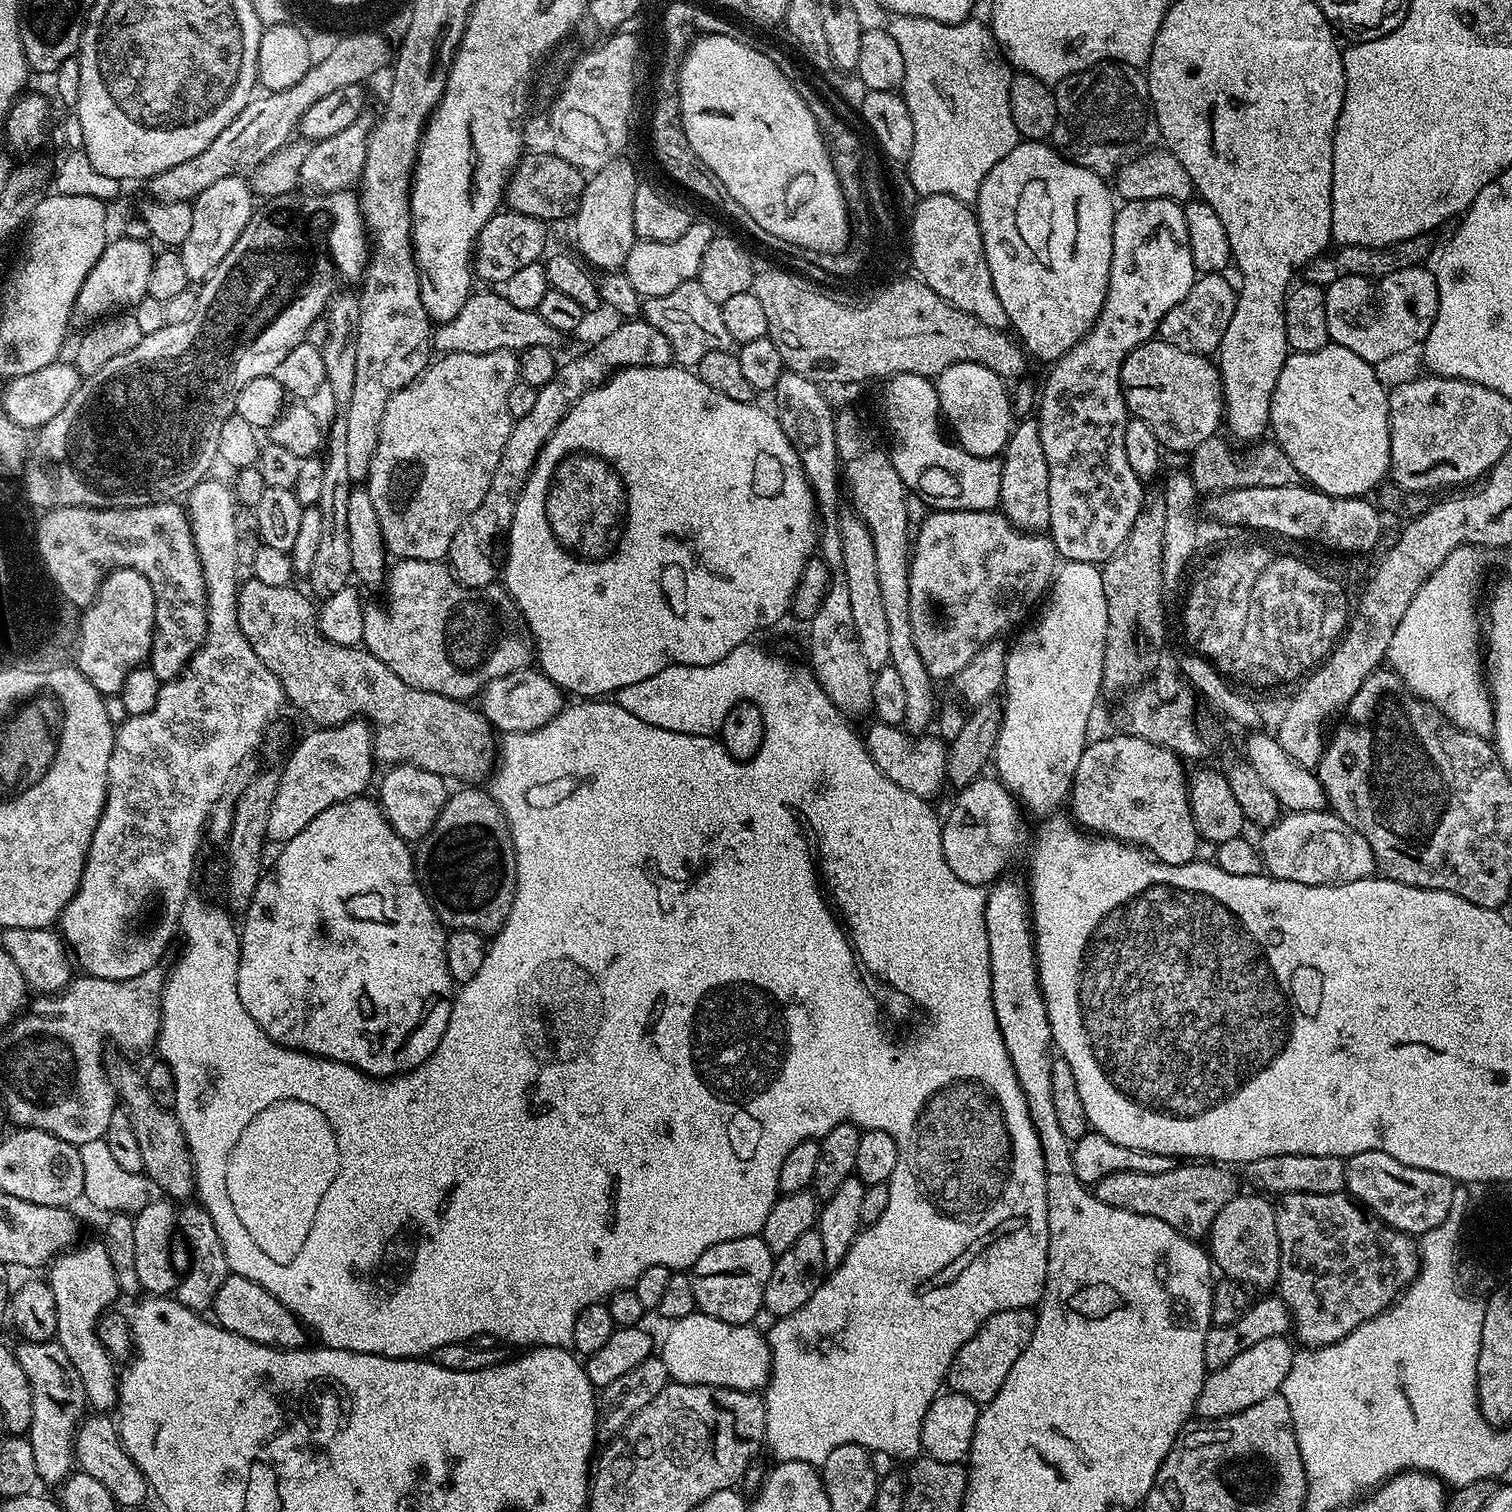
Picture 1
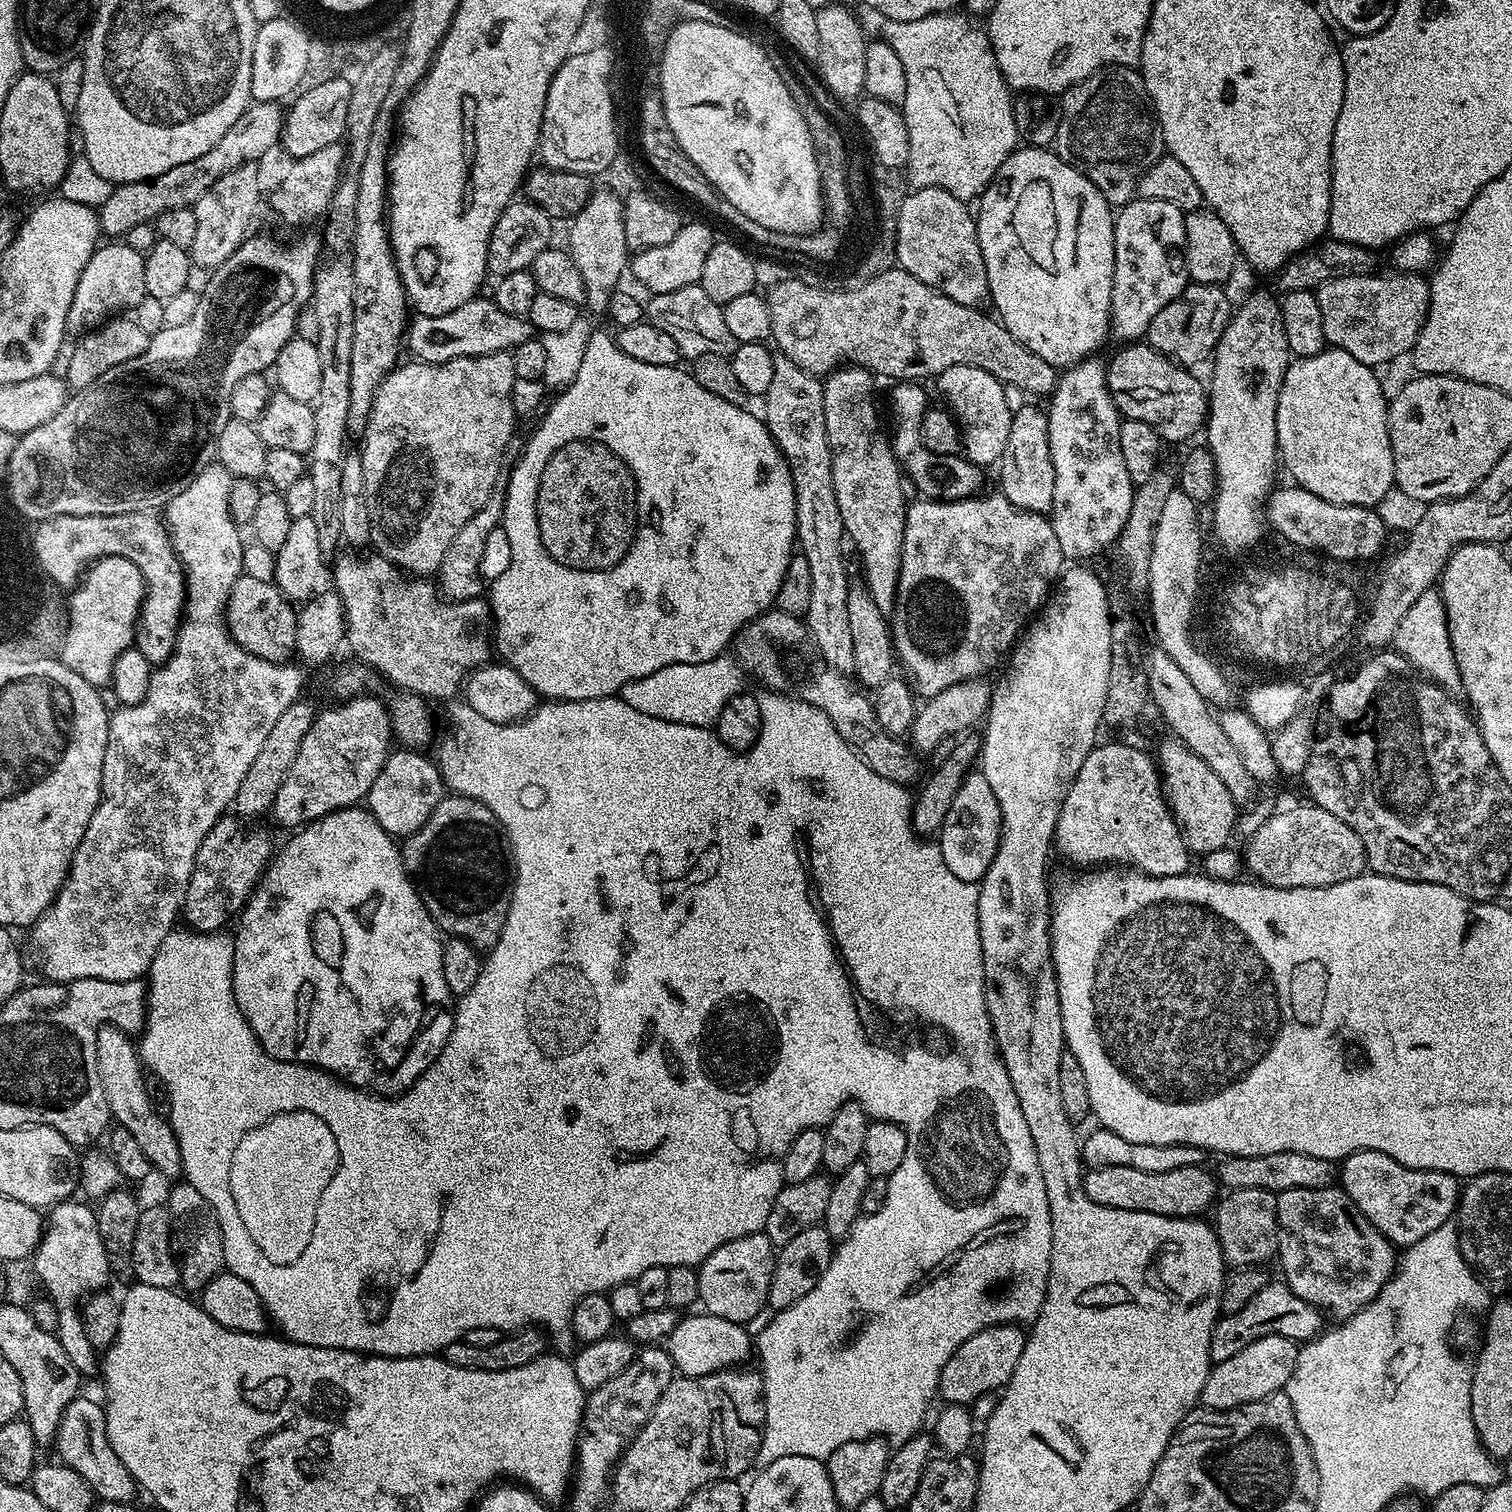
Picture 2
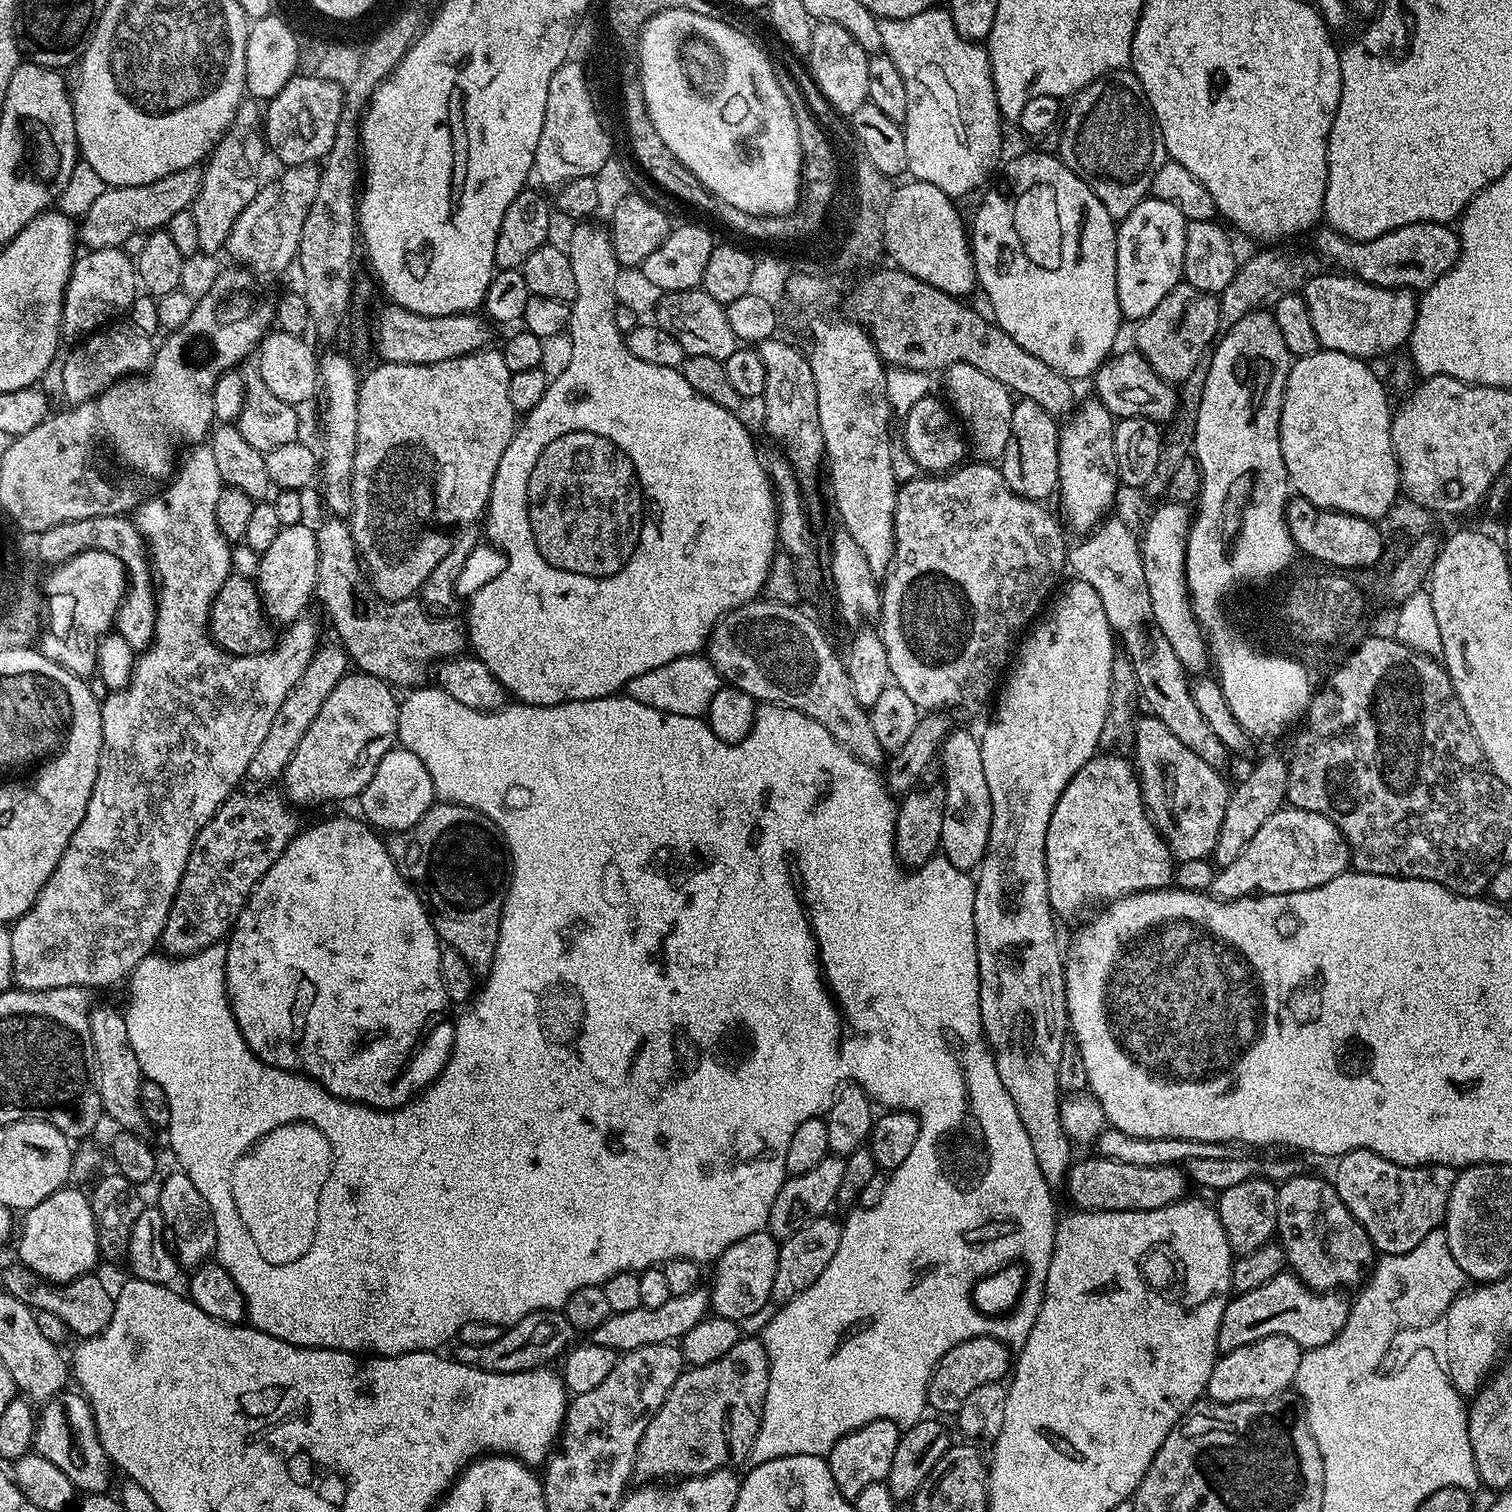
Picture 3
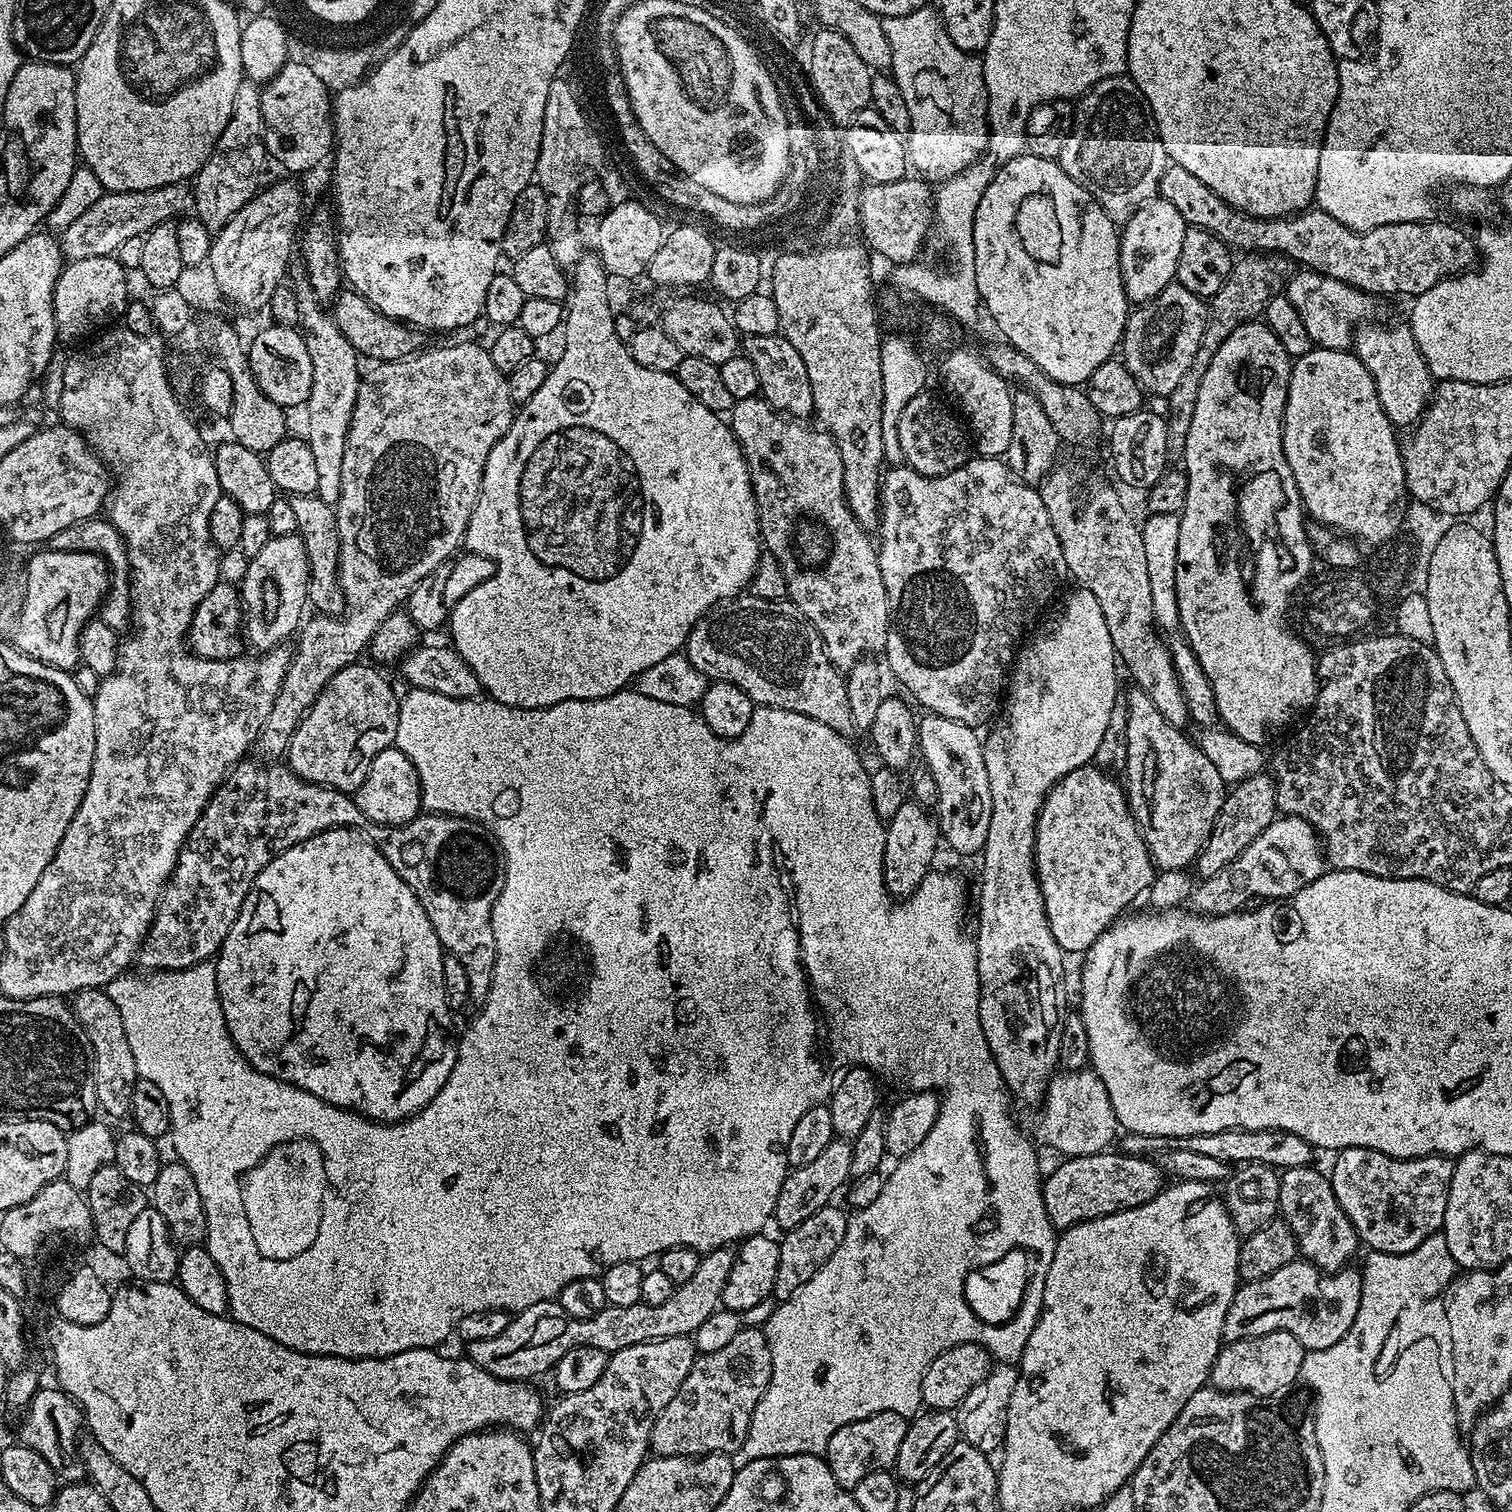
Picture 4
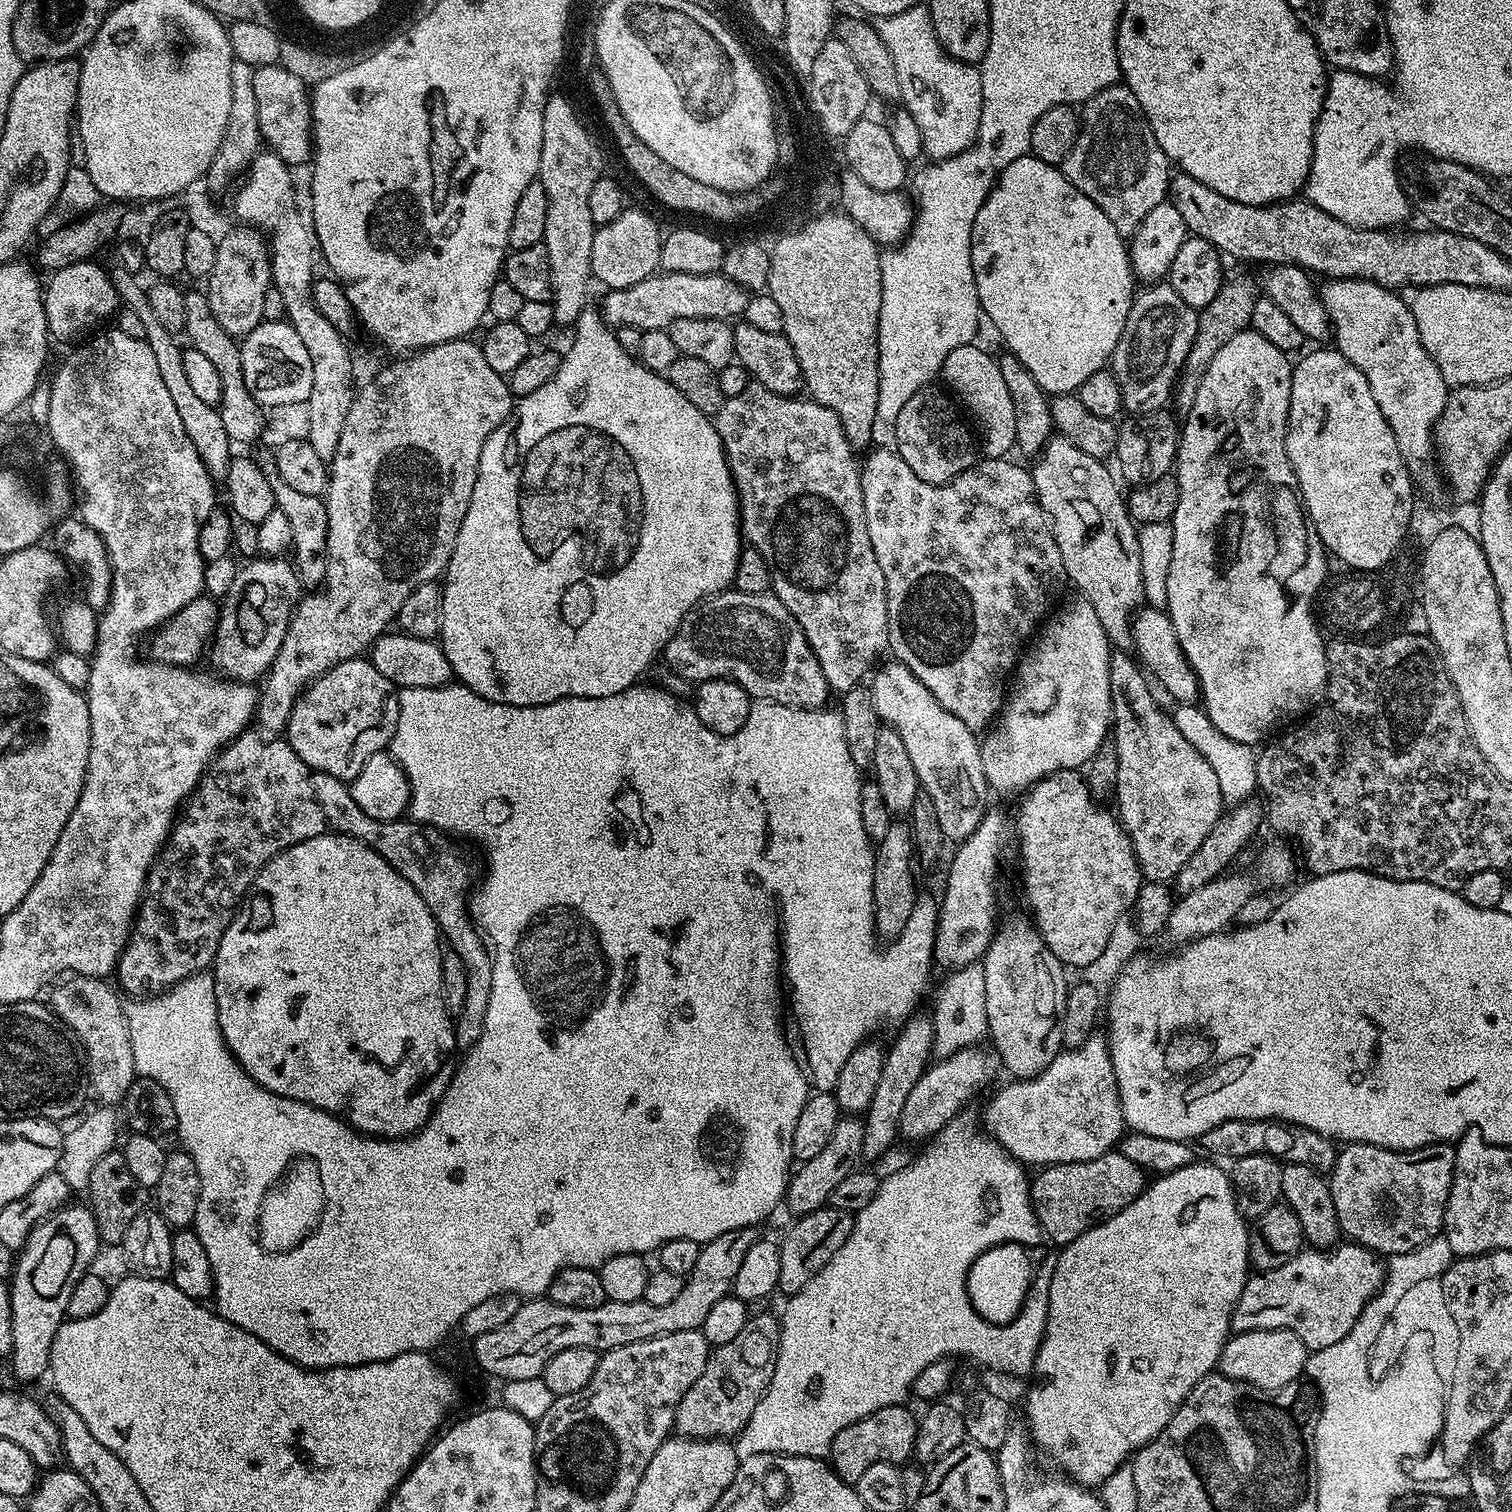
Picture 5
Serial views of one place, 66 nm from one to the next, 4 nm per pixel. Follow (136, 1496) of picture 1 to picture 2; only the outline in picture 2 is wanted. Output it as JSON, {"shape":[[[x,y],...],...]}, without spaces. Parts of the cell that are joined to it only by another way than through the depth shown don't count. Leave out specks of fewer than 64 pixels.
{"shape":[[[81,1394],[71,1400],[62,1414],[62,1422],[56,1431],[54,1449],[59,1463],[66,1465],[70,1470],[82,1474],[86,1482],[92,1487],[93,1493],[101,1501],[133,1503],[137,1498],[138,1485],[136,1479],[122,1466],[122,1458],[114,1454],[110,1446],[110,1438],[106,1434],[106,1418],[104,1405],[99,1399],[91,1400],[87,1394]]]}

